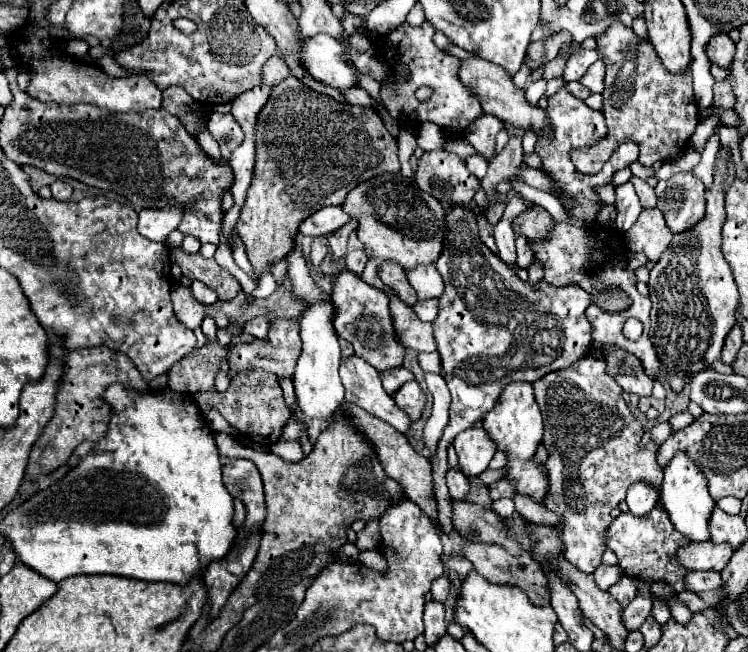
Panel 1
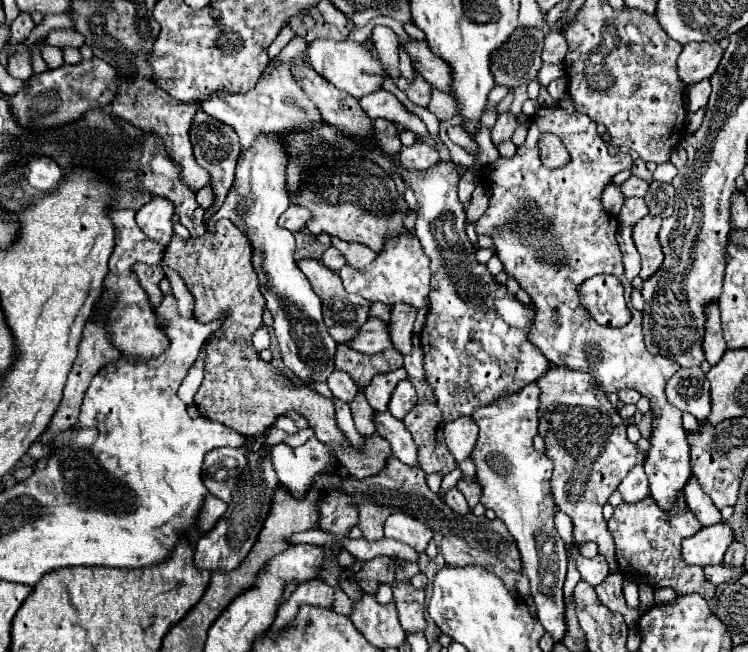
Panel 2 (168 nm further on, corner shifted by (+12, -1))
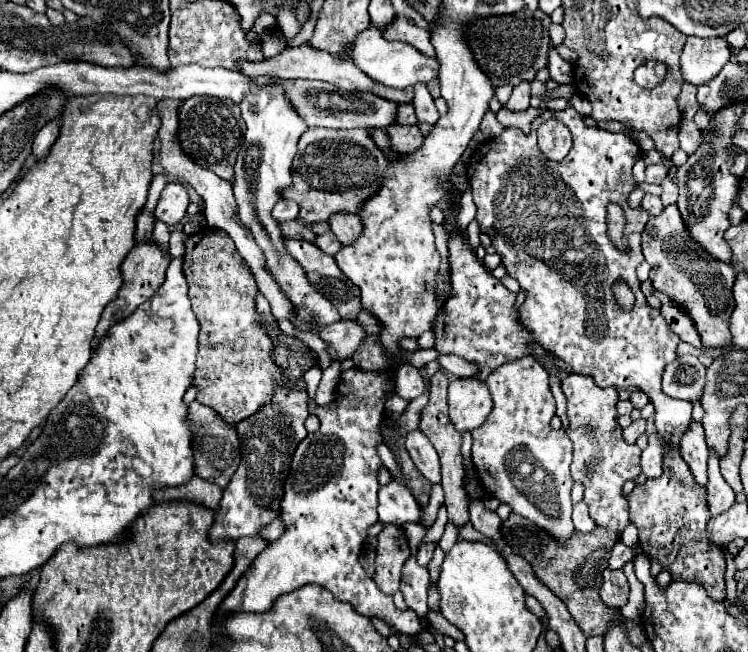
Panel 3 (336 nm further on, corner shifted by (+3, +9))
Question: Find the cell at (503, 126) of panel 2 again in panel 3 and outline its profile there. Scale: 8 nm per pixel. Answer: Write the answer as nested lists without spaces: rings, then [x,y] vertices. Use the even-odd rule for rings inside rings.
[[[521,82],[519,86],[513,88],[513,94],[505,106],[509,110],[525,110],[525,108],[529,108],[529,96],[531,96],[531,84]]]

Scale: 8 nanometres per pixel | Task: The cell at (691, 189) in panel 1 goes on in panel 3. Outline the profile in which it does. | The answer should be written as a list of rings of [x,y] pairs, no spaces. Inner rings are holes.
[[[667,176],[667,178],[665,178],[665,182],[663,182],[661,186],[663,186],[663,194],[661,194],[663,204],[665,204],[665,206],[675,204],[675,202],[677,202],[677,186],[673,184],[671,176]]]

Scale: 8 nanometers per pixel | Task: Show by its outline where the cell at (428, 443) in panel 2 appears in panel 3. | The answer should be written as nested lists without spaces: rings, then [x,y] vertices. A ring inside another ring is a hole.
[[[437,370],[431,376],[431,398],[429,404],[423,408],[421,412],[421,422],[419,428],[421,432],[433,442],[439,458],[441,458],[441,470],[443,470],[443,490],[445,490],[445,506],[449,512],[449,518],[457,524],[463,526],[465,522],[469,522],[469,498],[463,490],[463,458],[461,458],[461,432],[453,426],[449,414],[447,414],[447,386],[449,386],[449,378],[443,370]]]

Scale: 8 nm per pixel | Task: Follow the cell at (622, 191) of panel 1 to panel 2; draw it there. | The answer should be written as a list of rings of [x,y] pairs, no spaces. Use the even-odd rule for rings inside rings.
[[[630,176],[630,178],[620,186],[620,190],[622,190],[622,196],[624,196],[624,198],[628,198],[628,196],[640,196],[640,194],[646,194],[648,184],[646,184],[644,180],[636,178],[636,176]]]

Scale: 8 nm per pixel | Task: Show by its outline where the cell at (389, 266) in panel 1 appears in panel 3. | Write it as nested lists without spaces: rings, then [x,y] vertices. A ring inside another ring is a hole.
[[[333,214],[333,218],[329,218],[329,226],[337,240],[343,244],[351,244],[361,232],[361,222],[357,214]]]

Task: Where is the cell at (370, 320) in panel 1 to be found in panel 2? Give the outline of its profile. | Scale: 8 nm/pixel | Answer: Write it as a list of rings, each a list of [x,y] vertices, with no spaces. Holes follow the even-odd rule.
[[[300,260],[298,268],[306,274],[306,278],[310,280],[314,292],[318,294],[318,298],[322,300],[322,312],[324,312],[324,322],[326,328],[330,332],[330,336],[338,342],[338,344],[350,344],[356,338],[356,332],[362,328],[362,324],[368,320],[370,316],[370,302],[364,300],[362,296],[344,292],[344,286],[340,284],[340,276],[336,272],[332,272],[330,268],[326,268],[322,262],[318,260]]]

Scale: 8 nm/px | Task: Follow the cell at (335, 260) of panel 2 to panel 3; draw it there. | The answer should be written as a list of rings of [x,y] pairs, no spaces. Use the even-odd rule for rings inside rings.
[[[325,232],[325,234],[321,234],[321,236],[315,236],[313,244],[319,246],[325,254],[331,254],[331,256],[335,256],[335,254],[341,250],[341,246],[343,246],[341,242],[337,242],[337,238],[335,238],[333,232]]]

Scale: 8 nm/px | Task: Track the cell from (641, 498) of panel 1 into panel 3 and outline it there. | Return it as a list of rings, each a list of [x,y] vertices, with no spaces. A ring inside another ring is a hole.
[[[655,432],[649,436],[649,446],[641,454],[641,468],[647,478],[657,478],[661,476],[661,466],[663,466],[663,442]]]

